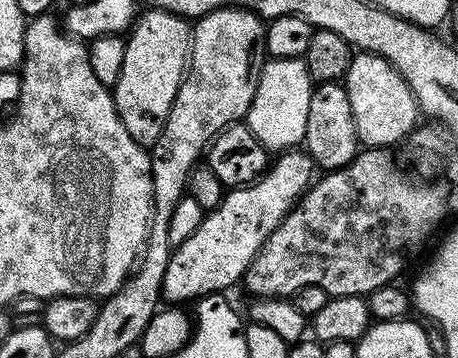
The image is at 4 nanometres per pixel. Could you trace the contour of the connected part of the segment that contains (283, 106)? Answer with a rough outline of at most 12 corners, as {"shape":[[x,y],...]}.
{"shape":[[266,59],[247,123],[280,154],[307,130],[304,59]]}

